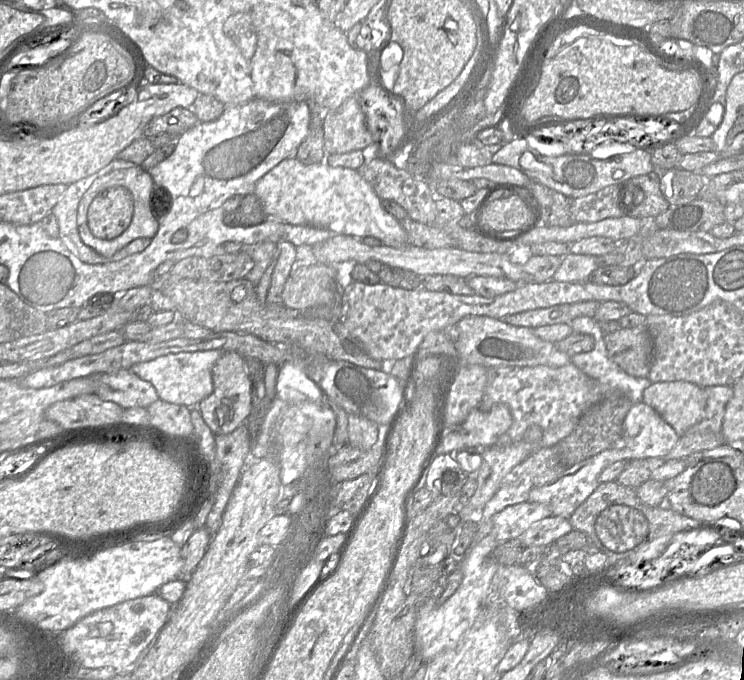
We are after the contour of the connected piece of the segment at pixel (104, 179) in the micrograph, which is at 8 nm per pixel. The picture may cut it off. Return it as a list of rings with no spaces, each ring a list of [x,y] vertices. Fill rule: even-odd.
[[[136,166],[127,169],[112,170],[107,174],[98,177],[96,180],[93,181],[93,183],[84,193],[84,195],[82,196],[79,202],[78,211],[77,211],[77,224],[79,227],[79,234],[82,241],[87,246],[93,248],[101,255],[112,256],[113,254],[121,250],[123,247],[125,247],[127,244],[129,244],[131,241],[133,241],[136,238],[152,239],[158,231],[159,220],[161,216],[161,212],[159,214],[155,212],[155,204],[159,202],[158,197],[160,195],[157,195],[157,198],[155,195],[155,197],[153,198],[154,190],[155,187],[154,187],[153,178],[148,173],[148,171],[146,171],[142,166]],[[114,185],[126,187],[131,192],[133,197],[133,202],[134,202],[132,221],[129,227],[118,237],[112,240],[100,239],[95,237],[88,227],[87,224],[88,207],[96,195],[98,195],[103,190]]]

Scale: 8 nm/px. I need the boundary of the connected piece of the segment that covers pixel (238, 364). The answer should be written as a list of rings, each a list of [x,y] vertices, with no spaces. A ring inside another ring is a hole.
[[[224,351],[212,368],[212,393],[197,409],[214,435],[228,434],[245,423],[251,412],[252,380],[245,358],[234,351]]]

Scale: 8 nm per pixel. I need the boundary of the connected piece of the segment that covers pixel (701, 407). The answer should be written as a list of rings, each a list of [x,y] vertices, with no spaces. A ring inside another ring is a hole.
[[[684,381],[653,383],[643,392],[643,403],[654,409],[680,437],[705,414],[705,389]]]

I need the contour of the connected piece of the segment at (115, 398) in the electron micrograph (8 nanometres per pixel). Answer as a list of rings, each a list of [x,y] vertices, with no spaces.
[[[130,369],[100,375],[94,394],[102,400],[118,404],[123,409],[147,408],[159,399],[153,385],[140,379]]]

